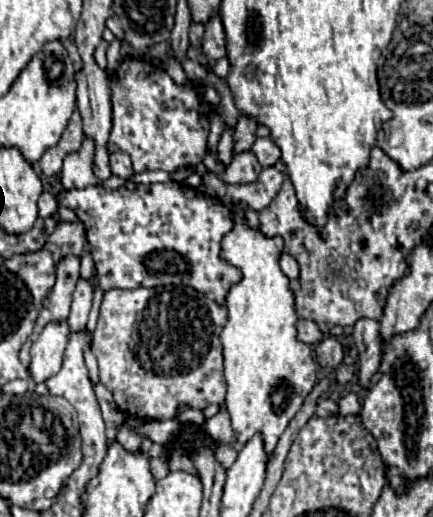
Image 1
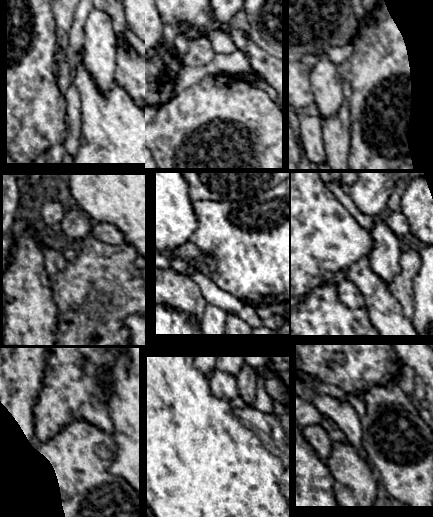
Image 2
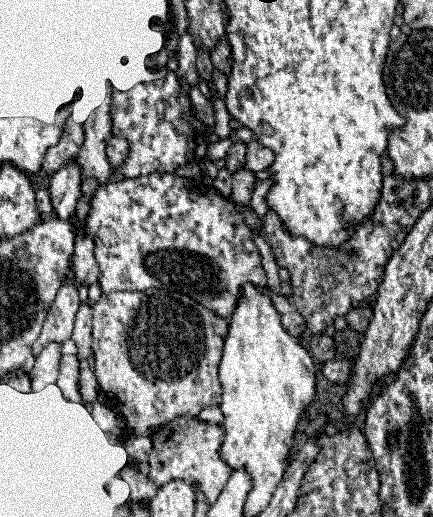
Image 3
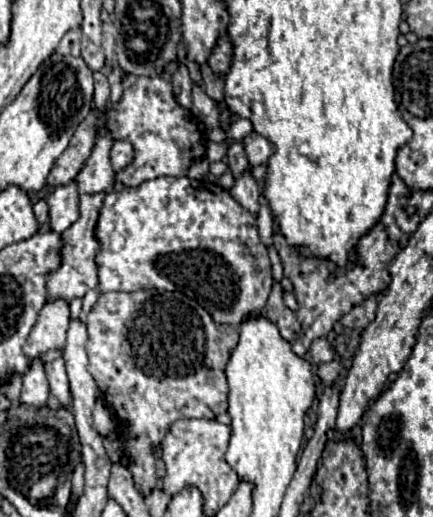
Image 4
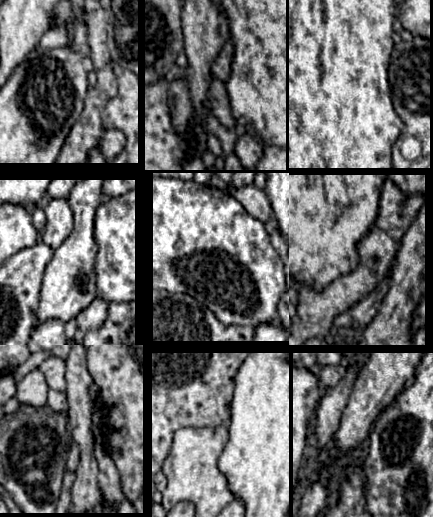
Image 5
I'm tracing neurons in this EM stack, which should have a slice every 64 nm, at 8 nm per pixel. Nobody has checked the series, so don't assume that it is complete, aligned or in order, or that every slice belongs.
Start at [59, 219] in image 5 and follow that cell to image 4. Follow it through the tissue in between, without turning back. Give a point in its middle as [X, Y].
[63, 202]

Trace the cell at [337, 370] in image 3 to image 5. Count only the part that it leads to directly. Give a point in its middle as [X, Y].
[331, 376]

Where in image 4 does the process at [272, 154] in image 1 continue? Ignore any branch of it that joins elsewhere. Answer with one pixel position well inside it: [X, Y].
[259, 150]

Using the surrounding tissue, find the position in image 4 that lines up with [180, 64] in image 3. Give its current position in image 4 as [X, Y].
[175, 64]

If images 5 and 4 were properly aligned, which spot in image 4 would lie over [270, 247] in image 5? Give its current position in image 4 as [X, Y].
[261, 246]

